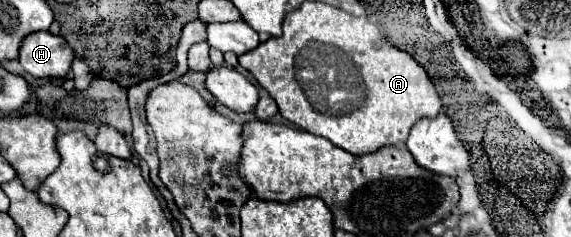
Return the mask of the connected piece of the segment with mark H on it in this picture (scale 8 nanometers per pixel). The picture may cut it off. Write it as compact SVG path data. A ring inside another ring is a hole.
M33 32L21 42L19 64L37 78L65 78L71 70L75 54L61 36L49 32Z

